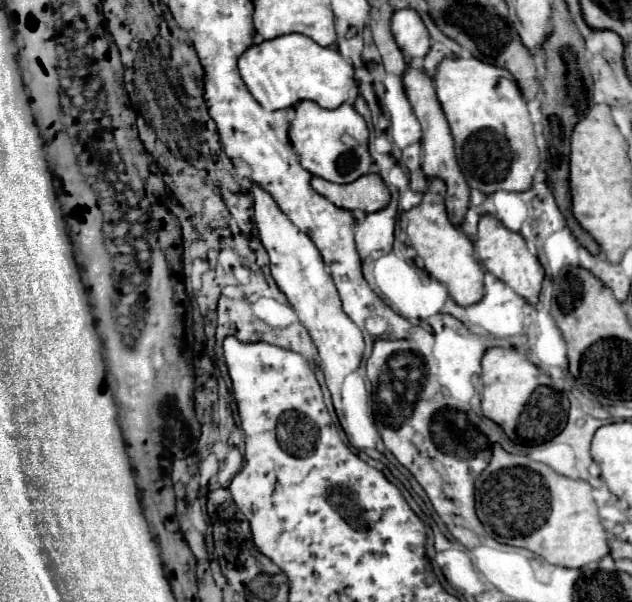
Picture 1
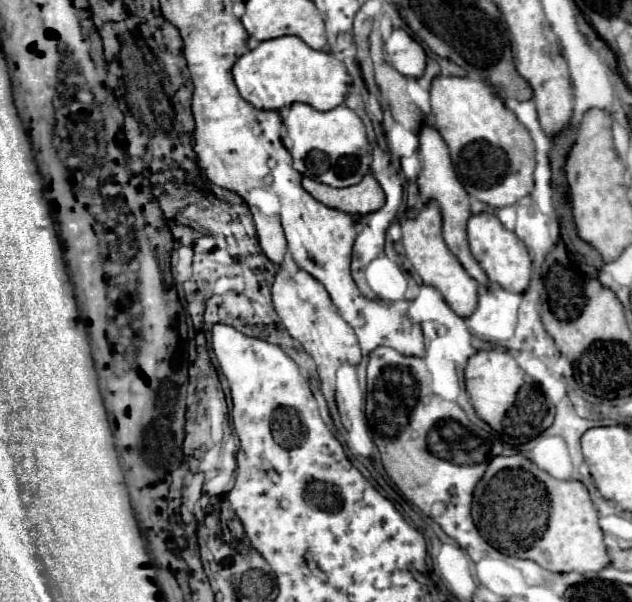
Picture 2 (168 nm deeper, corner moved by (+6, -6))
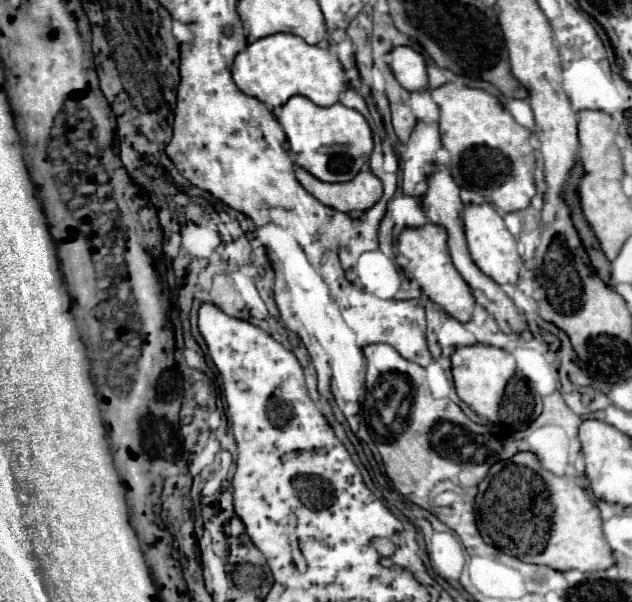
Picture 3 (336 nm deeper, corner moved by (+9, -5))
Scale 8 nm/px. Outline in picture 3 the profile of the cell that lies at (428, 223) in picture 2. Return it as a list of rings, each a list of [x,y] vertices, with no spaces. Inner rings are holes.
[[[427,222],[425,226],[419,226],[419,228],[405,228],[397,240],[397,248],[399,248],[399,254],[403,254],[409,260],[409,272],[413,280],[435,304],[439,304],[449,316],[453,316],[459,322],[471,320],[475,298],[467,282],[463,282],[463,276],[455,270],[451,262],[451,256],[447,250],[447,232],[443,230],[443,226]]]

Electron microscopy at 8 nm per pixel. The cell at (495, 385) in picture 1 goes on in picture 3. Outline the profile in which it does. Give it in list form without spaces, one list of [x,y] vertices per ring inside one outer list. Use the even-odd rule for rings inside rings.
[[[473,344],[473,346],[457,348],[451,356],[451,362],[453,362],[453,378],[455,378],[455,388],[459,398],[465,404],[469,404],[481,418],[497,422],[497,412],[499,412],[505,386],[515,374],[513,356],[495,346]]]

